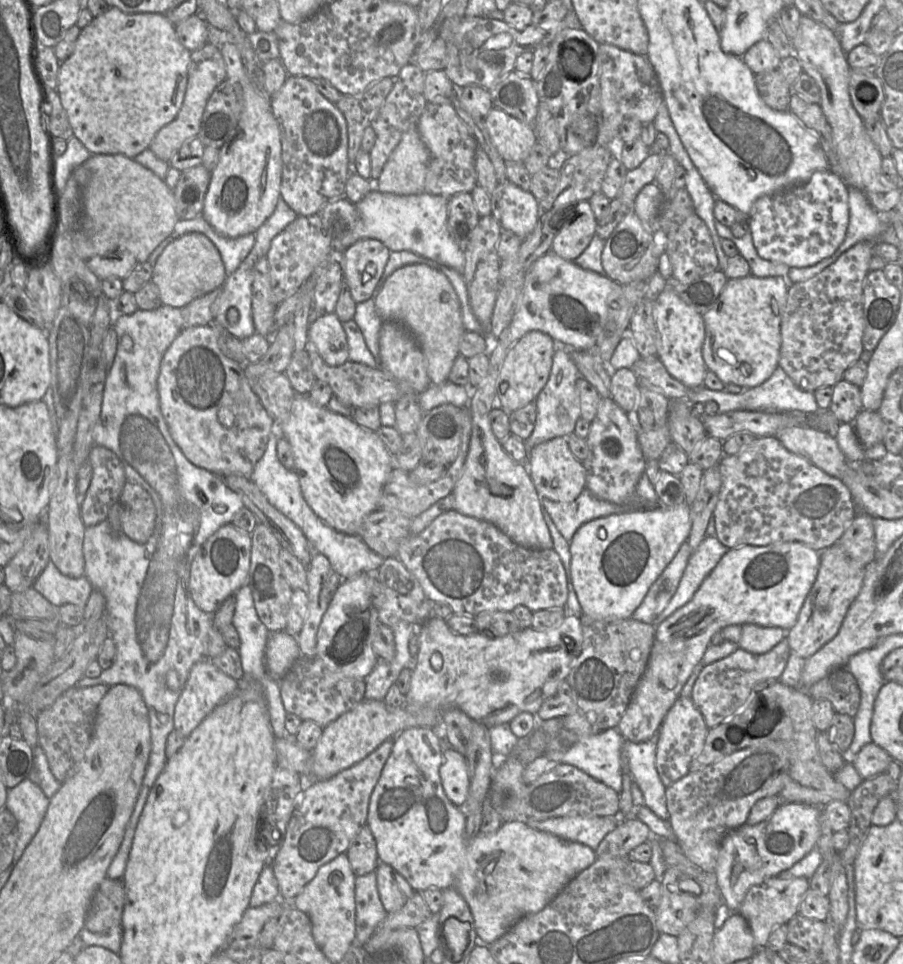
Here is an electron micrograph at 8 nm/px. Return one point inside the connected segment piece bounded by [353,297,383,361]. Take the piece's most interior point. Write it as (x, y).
(366, 317)

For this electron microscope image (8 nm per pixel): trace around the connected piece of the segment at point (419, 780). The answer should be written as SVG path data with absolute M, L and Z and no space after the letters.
M410 727L401 731L394 738L391 754L389 755L382 769L379 780L372 791L368 808L367 825L370 827L374 836L379 861L390 865L399 872L412 886L414 891L423 892L430 888L437 888L440 890L449 887L455 888L465 899L472 912L478 941L485 945L489 945L503 936L521 918L543 910L573 878L595 862L597 855L594 850L584 844L564 840L553 834L534 829L530 827L525 820L504 822L501 827L491 835L478 833L475 837L466 839L464 834L466 825L465 812L462 808L455 806L449 800L442 786L439 769L443 762L443 750L444 743L440 738L437 729L431 729L428 727Z

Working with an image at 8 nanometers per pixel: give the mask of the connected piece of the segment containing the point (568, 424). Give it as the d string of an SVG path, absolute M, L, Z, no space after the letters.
M558 346L553 355L548 381L535 400L537 407L535 427L530 437L524 440L528 451L540 443L555 437L566 437L574 432L576 422L581 417L580 398L576 389L576 381L580 377L582 375L570 357L569 349L566 346Z

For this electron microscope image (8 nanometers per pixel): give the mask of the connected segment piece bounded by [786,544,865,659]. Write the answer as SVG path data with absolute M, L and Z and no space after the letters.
M839 544L820 552L820 568L816 580L800 609L797 622L787 631L786 638L791 652L807 659L837 635L861 590L864 568L856 565Z

